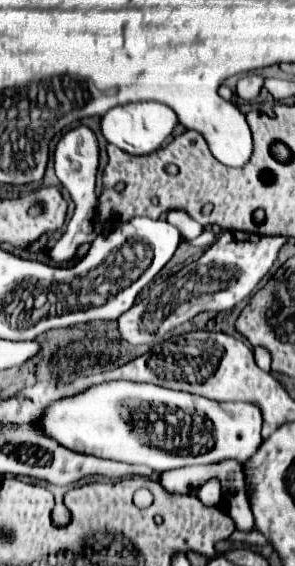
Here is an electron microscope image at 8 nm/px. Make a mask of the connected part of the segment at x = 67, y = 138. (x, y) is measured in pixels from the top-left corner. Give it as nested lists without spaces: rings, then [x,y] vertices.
[[[78,126],[70,132],[66,132],[62,136],[62,140],[56,146],[54,152],[54,162],[56,162],[56,176],[58,180],[64,184],[64,188],[70,192],[74,204],[76,204],[76,212],[72,216],[72,220],[68,222],[68,228],[64,232],[64,236],[56,242],[56,246],[50,250],[50,258],[56,264],[64,264],[68,260],[72,260],[76,256],[78,246],[82,246],[84,242],[92,242],[90,238],[98,236],[104,230],[104,224],[96,224],[96,216],[98,216],[98,204],[100,198],[96,194],[96,170],[98,170],[98,142],[96,136],[90,128],[86,126]]]

